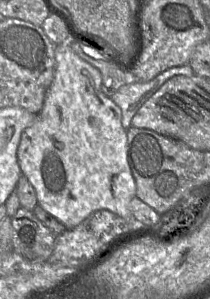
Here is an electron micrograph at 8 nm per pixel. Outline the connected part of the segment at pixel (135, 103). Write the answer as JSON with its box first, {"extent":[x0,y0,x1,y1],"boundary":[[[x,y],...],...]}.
{"extent":[110,64,194,130],"boundary":[[[189,64],[170,68],[151,81],[145,83],[130,83],[122,86],[110,98],[117,104],[122,112],[122,126],[128,130],[131,126],[133,116],[138,109],[172,77],[183,75],[191,77],[194,74]]]}

